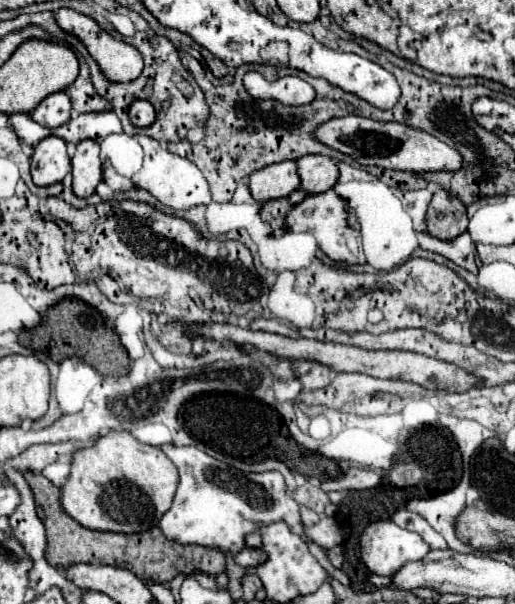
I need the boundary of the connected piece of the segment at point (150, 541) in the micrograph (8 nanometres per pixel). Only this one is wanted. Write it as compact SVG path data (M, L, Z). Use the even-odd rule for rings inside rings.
M25 473L25 479L29 481L31 489L35 491L35 501L39 507L39 519L43 519L43 525L47 529L47 561L53 567L71 567L77 563L93 563L93 565L113 565L121 569L133 571L143 581L155 581L155 583L167 583L179 573L193 575L195 571L201 571L205 575L215 575L219 571L225 571L225 553L215 547L183 547L179 543L171 543L169 539L163 539L163 533L159 527L153 527L145 533L125 535L125 533L103 533L103 531L91 531L83 525L79 525L73 517L69 517L61 507L61 489L55 487L49 479L45 479L41 473Z

